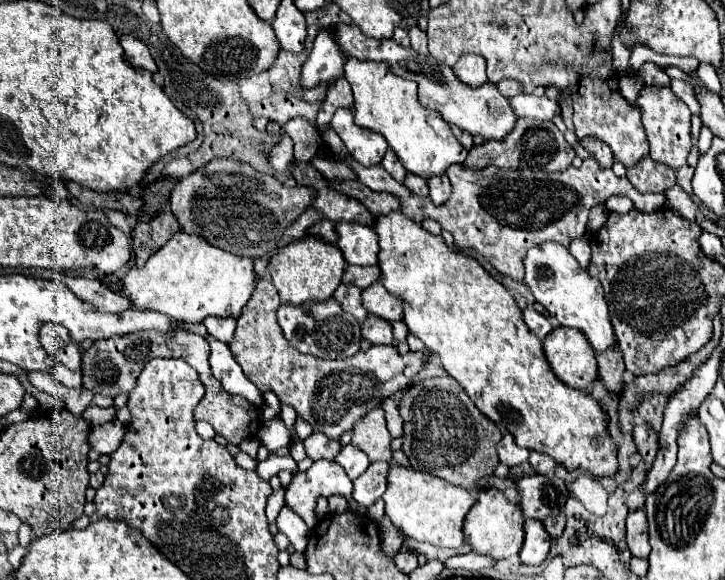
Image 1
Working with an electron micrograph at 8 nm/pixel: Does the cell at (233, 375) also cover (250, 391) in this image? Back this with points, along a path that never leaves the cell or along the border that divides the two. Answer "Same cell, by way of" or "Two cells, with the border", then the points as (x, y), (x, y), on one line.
Same cell, by way of (240, 385)

